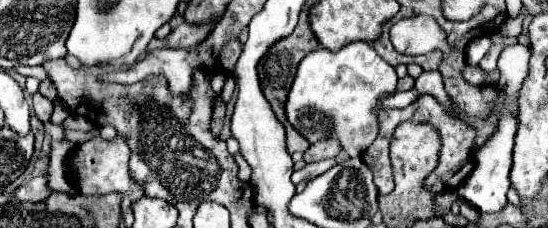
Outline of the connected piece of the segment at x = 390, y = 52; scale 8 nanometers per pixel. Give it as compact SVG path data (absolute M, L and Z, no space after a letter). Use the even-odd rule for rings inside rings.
M384 24L382 38L380 38L380 40L376 40L372 46L376 48L376 52L378 52L378 54L388 62L388 64L398 66L398 64L402 64L402 54L400 54L400 52L396 52L396 50L392 48L390 38L388 38L388 30L390 30L390 26L388 26L388 24Z

